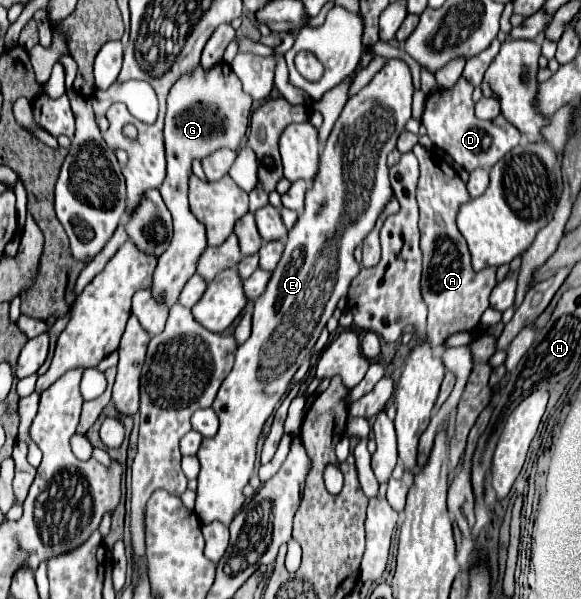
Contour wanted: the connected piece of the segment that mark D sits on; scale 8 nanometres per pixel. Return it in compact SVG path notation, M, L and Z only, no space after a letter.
M460 78L454 88L438 90L430 94L426 98L426 110L422 114L422 124L426 126L428 138L432 140L432 144L444 150L466 172L494 166L506 152L518 146L522 138L518 128L514 128L514 124L510 124L504 116L498 116L488 122L478 120L474 114L472 92L474 92L474 86L468 84L464 78Z

